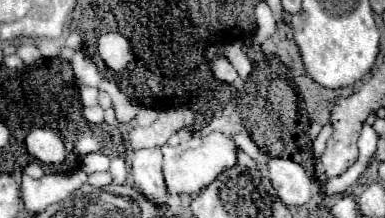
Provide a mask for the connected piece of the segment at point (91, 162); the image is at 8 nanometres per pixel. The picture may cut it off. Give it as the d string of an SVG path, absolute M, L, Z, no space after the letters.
M89 153L83 159L83 167L87 165L87 169L83 169L87 175L91 173L99 173L99 171L109 171L109 157L103 153Z

